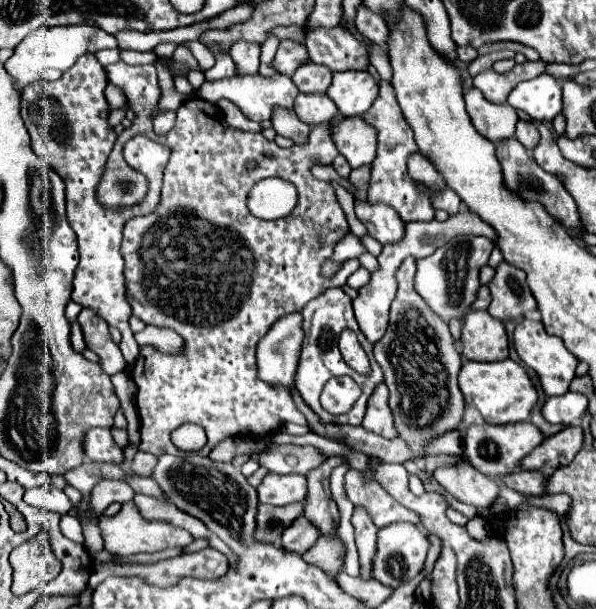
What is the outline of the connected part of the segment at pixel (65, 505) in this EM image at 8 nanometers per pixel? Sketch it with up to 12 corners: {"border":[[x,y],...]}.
{"border":[[52,483],[28,489],[24,501],[54,513],[68,513],[72,503]]}

